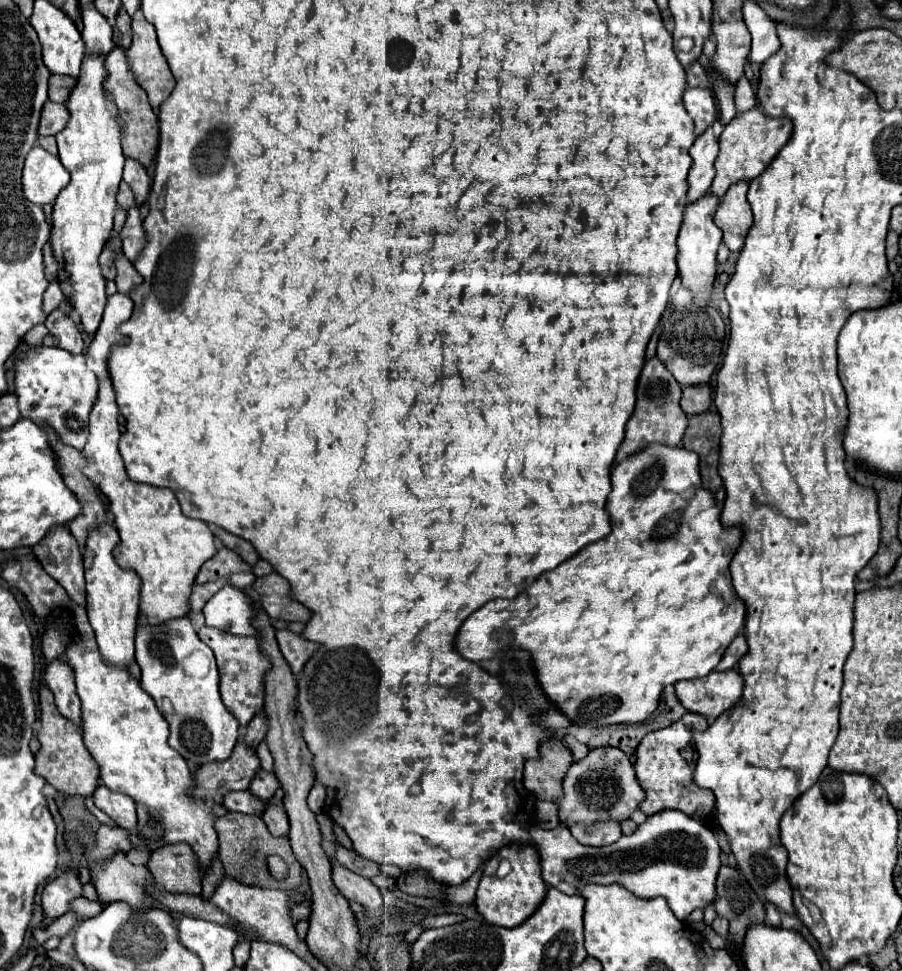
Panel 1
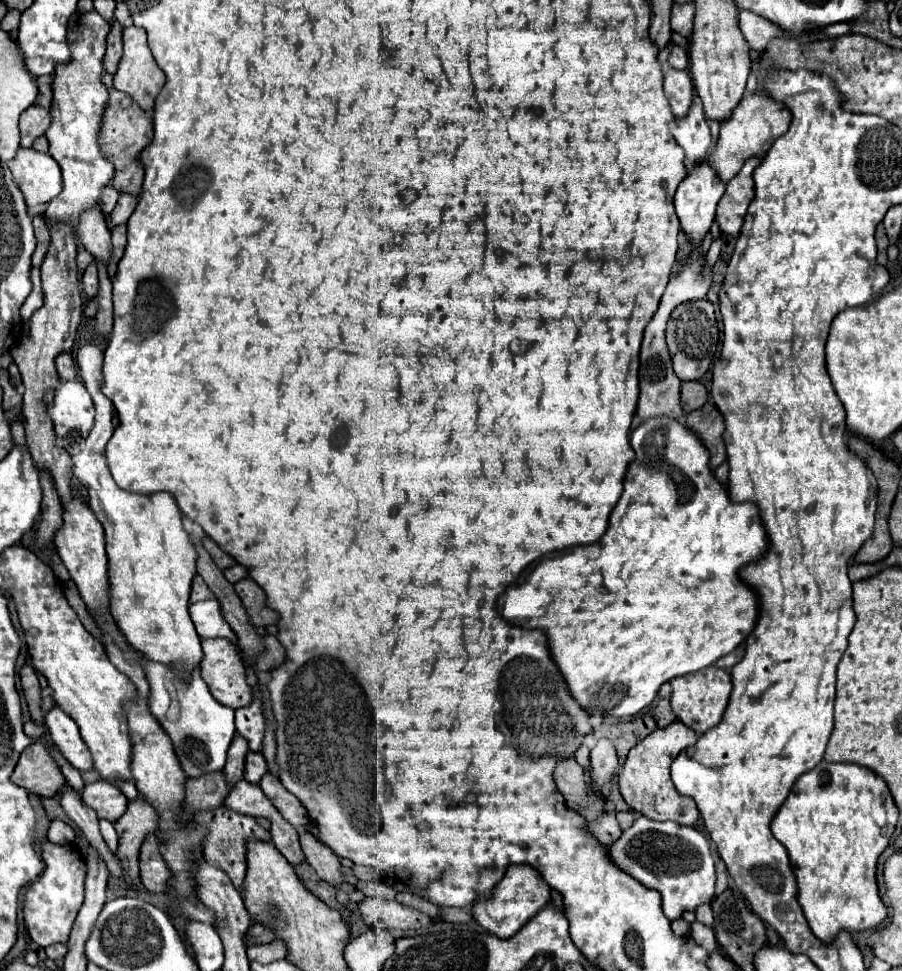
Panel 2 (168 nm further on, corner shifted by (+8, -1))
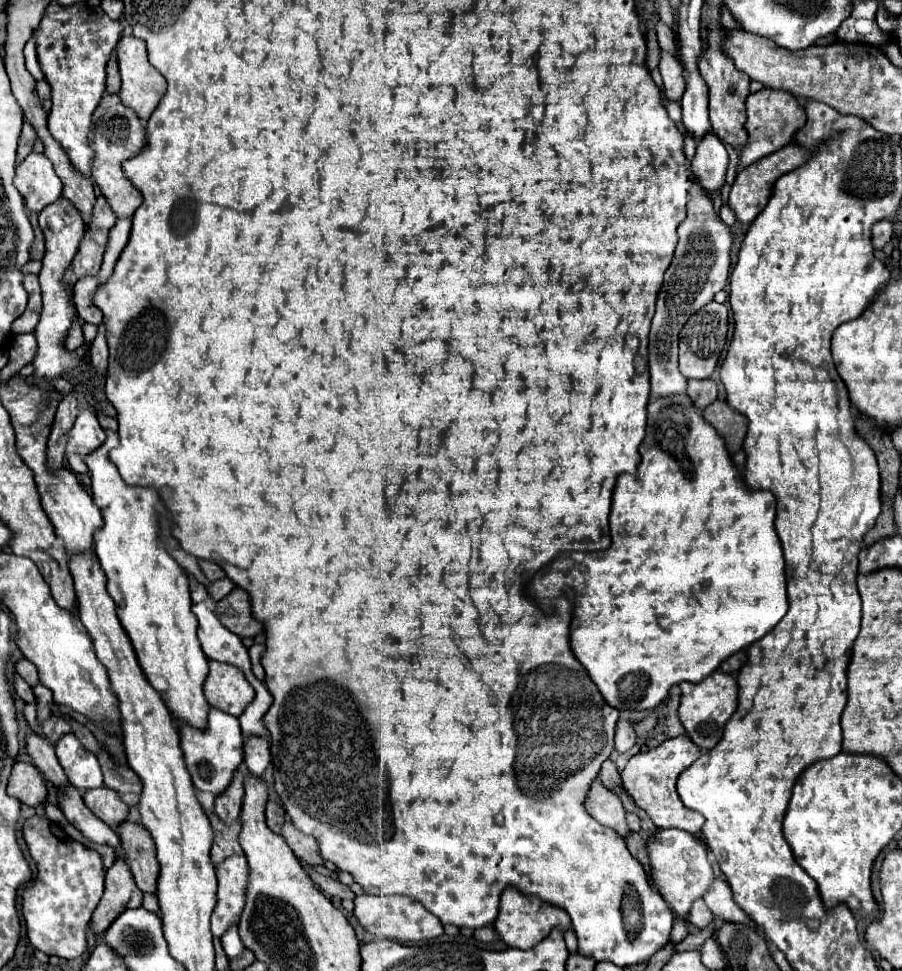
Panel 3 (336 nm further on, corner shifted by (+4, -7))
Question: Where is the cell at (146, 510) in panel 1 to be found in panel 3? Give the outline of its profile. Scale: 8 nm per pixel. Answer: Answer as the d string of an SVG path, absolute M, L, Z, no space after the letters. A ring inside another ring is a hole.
M106 430L106 442L84 458L92 478L92 498L94 498L94 504L100 508L102 520L104 520L104 526L98 528L98 534L94 534L94 552L108 576L108 594L116 602L118 620L132 642L132 648L136 652L138 664L146 680L162 696L176 724L206 728L210 706L204 698L202 686L208 676L208 658L204 656L196 636L198 622L190 610L192 602L190 602L188 578L186 578L186 572L178 566L178 562L158 542L158 520L154 510L156 502L160 502L158 492L154 488L128 486L122 480L116 466L108 458L110 450L116 446L118 446L118 434L112 430Z

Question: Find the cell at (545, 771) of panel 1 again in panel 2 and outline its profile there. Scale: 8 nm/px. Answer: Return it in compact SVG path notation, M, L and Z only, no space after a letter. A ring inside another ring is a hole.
M574 758L558 760L554 768L554 782L558 792L564 796L566 806L586 820L596 820L598 814L604 810L604 798L592 794L590 778L586 770Z

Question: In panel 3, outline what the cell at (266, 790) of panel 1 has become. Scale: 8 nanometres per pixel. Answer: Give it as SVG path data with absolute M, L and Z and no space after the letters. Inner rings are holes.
M250 736L244 742L244 764L248 766L250 774L262 776L266 766L270 764L270 744L266 738Z

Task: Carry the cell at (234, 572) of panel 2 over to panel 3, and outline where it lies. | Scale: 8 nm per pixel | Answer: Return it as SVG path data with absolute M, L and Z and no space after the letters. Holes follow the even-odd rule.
M222 578L222 580L212 582L212 586L208 586L208 602L218 602L218 600L224 598L232 588L234 588L234 584L232 584L228 578Z

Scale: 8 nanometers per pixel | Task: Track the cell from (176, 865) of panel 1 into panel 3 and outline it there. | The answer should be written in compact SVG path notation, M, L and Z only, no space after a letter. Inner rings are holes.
M128 820L122 822L116 832L120 836L124 860L134 876L136 886L154 894L158 886L156 880L160 874L160 864L156 860L156 846L150 832L142 824L132 824Z

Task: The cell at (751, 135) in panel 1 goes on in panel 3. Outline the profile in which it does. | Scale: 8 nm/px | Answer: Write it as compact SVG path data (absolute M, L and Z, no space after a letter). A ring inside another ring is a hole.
M770 88L758 90L758 92L748 96L746 110L748 110L748 122L746 122L748 142L740 150L744 164L752 164L752 162L772 154L774 150L780 150L782 146L790 144L794 140L796 132L806 124L804 108L786 90L770 90Z

